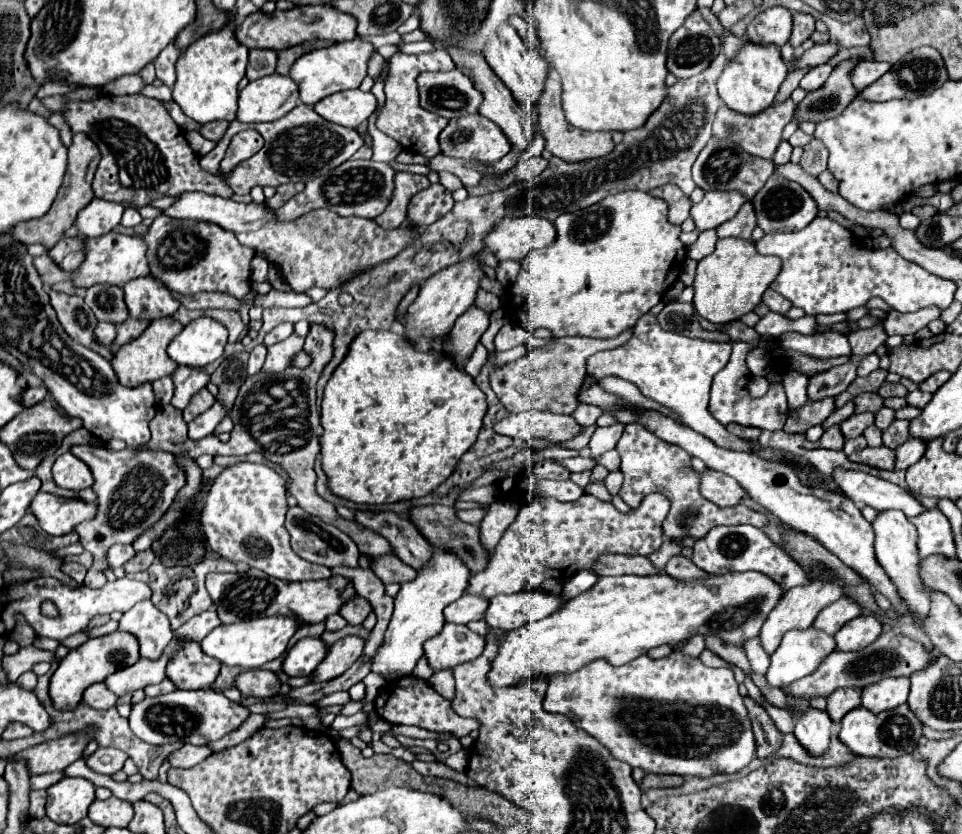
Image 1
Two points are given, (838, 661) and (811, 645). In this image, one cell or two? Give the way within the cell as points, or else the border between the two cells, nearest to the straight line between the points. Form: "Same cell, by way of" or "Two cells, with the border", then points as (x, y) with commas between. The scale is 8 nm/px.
Two cells, with the border (781, 688), (815, 672), (816, 668), (822, 663), (822, 660), (837, 649)

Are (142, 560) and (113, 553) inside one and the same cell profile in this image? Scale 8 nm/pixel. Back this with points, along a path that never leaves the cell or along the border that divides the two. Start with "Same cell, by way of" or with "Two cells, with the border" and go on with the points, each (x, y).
Two cells, with the border (123, 567), (124, 564), (128, 562), (128, 560), (131, 560), (134, 556), (136, 556), (137, 553)

